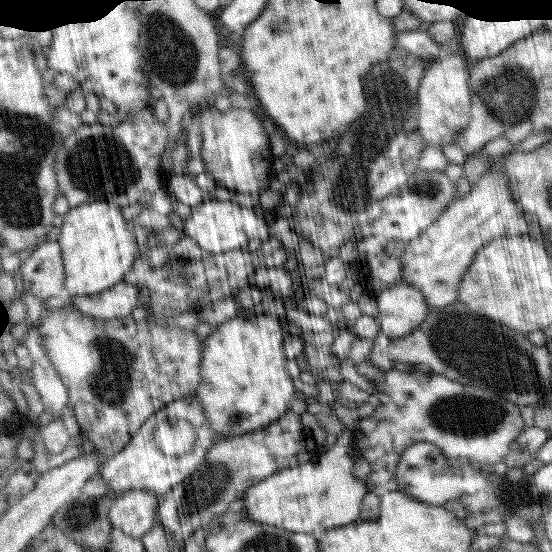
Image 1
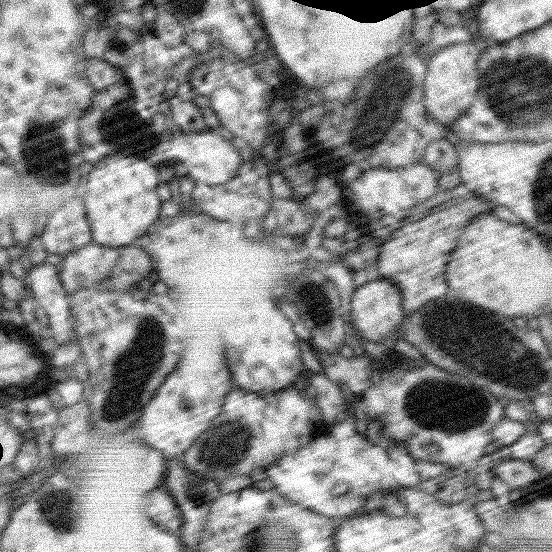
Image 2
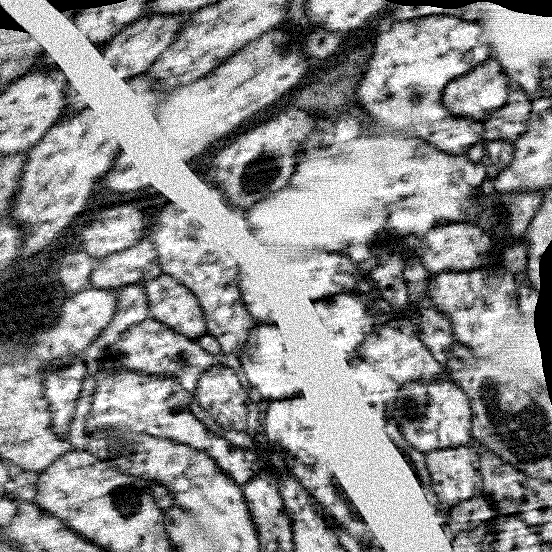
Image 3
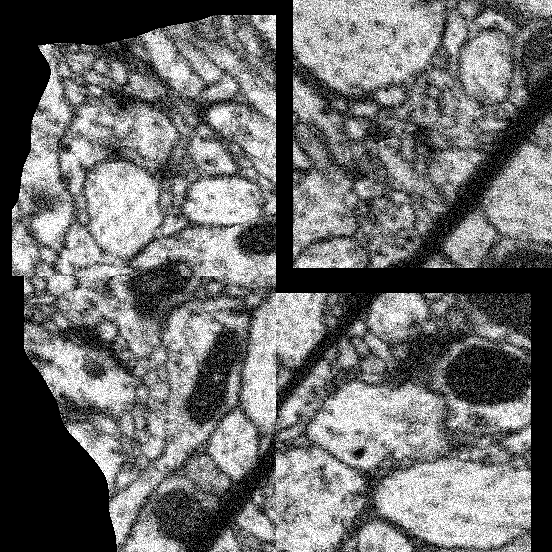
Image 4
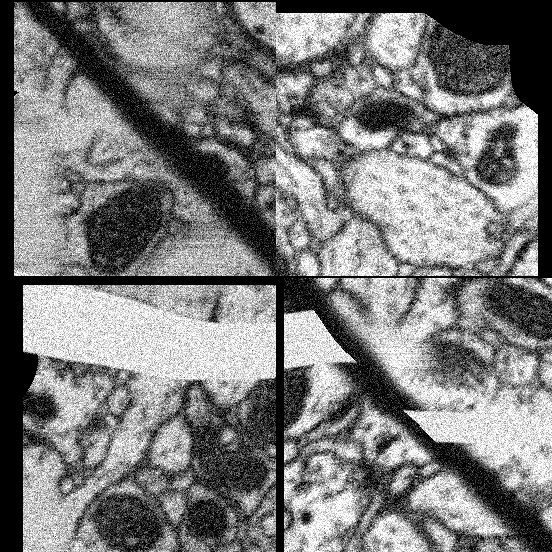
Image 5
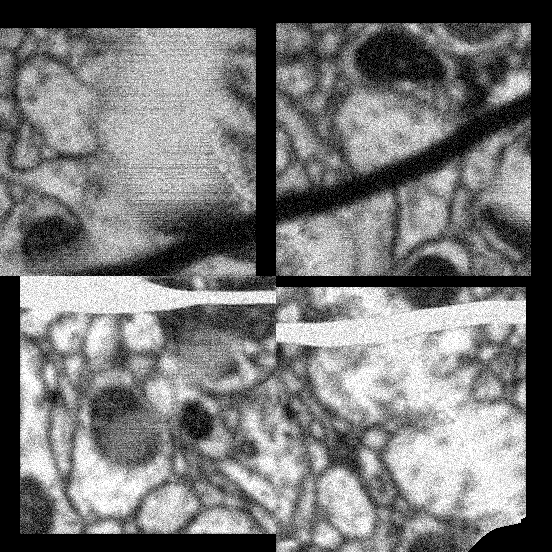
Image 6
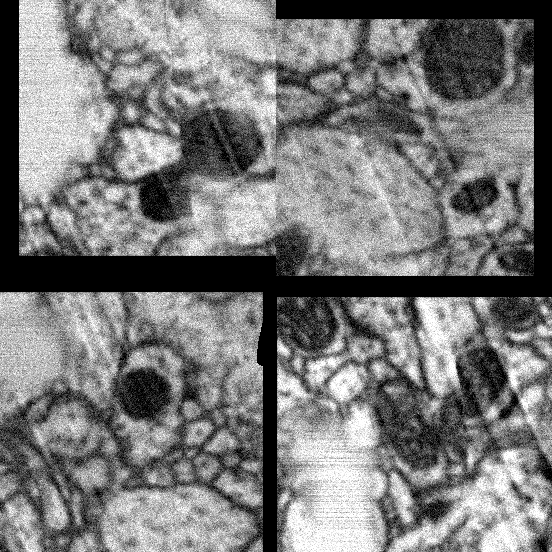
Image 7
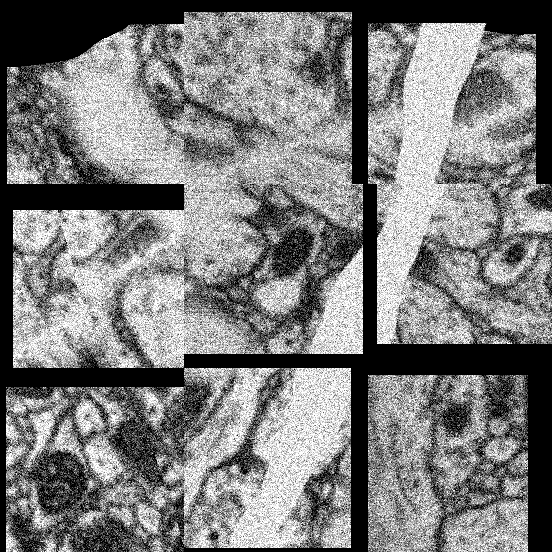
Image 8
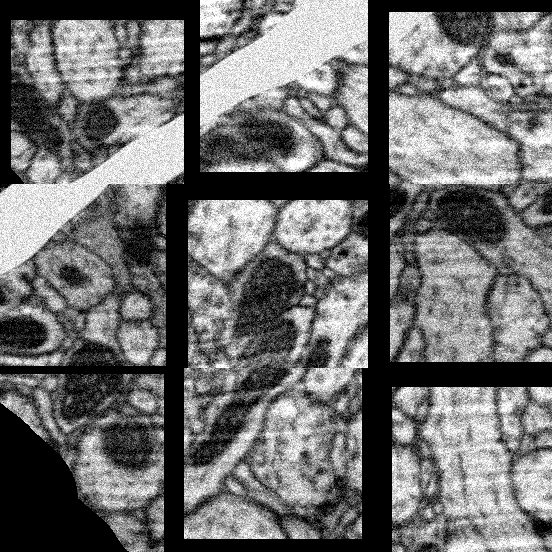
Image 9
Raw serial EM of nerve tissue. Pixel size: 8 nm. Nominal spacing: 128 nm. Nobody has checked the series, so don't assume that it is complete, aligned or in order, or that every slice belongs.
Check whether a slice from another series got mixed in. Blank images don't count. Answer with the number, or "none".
3

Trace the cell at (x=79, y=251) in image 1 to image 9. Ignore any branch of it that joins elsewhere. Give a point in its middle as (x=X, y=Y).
(x=87, y=55)

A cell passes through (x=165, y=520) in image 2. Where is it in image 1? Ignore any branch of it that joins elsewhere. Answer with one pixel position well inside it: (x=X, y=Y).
(x=156, y=542)

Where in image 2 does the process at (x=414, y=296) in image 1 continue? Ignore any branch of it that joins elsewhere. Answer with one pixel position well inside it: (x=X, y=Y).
(x=377, y=310)

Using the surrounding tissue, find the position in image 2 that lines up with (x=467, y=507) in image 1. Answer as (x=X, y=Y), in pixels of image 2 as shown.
(x=442, y=496)

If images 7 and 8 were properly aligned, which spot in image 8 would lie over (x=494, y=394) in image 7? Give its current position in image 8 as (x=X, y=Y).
(x=203, y=411)

